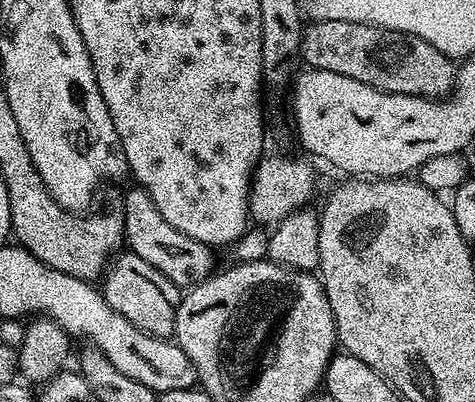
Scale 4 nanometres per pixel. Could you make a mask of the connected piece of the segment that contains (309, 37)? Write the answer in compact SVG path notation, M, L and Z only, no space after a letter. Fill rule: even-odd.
M354 21L309 22L304 28L300 58L314 71L342 73L342 77L354 77L354 81L379 91L425 95L428 99L447 96L455 88L458 70L449 56L422 37Z

